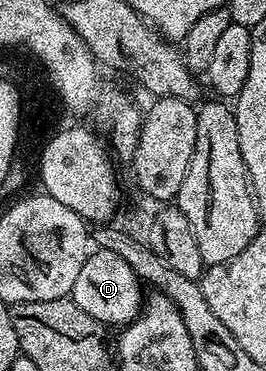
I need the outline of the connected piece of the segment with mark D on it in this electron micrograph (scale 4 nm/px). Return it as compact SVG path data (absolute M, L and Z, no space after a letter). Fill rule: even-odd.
M97 248L90 251L89 257L83 262L83 270L79 270L79 278L75 278L71 298L79 310L91 314L91 318L106 326L124 326L140 316L143 307L143 282L119 258L119 254L111 254L111 250Z

